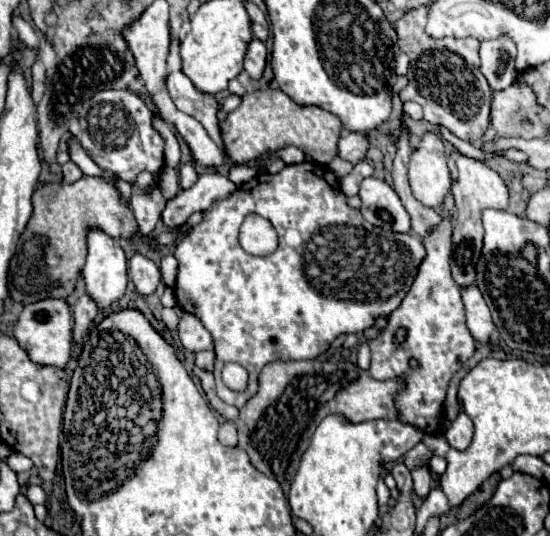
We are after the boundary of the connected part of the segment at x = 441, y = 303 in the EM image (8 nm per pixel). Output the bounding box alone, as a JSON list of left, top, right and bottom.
[368,217,476,435]

